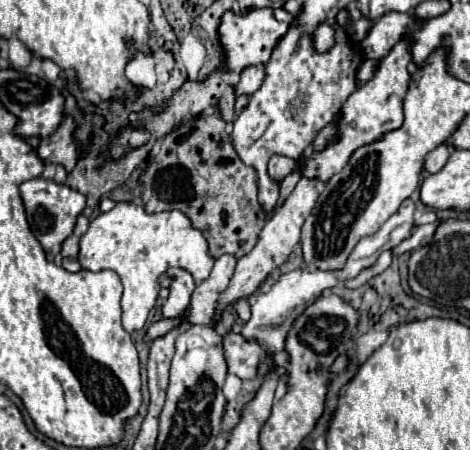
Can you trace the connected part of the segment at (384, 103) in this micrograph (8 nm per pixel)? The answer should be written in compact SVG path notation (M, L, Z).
M398 42L392 52L380 60L380 68L374 74L372 80L368 80L360 90L356 90L352 96L348 96L348 100L342 104L340 114L336 118L336 134L332 140L326 142L326 146L318 152L310 152L308 156L300 156L298 160L292 160L288 156L272 156L268 162L268 174L272 180L276 180L278 184L290 174L290 172L300 172L300 176L304 178L312 178L318 180L322 184L326 184L336 172L340 172L352 152L356 152L356 148L364 146L364 144L372 144L376 140L382 140L388 132L396 130L402 126L404 122L404 112L402 112L402 100L404 94L408 90L408 82L410 82L410 74L406 70L410 62L410 52L408 52L408 42Z

